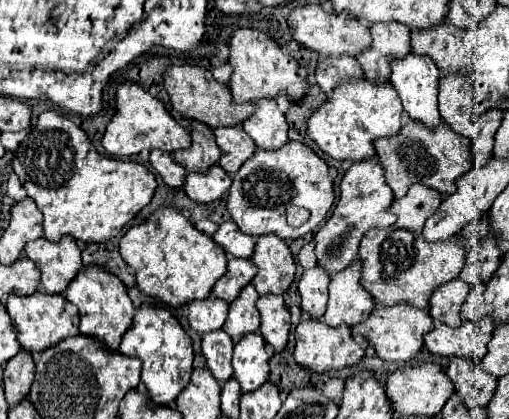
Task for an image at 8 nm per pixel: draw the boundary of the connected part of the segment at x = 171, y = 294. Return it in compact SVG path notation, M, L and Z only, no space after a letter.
M158 208L144 222L126 230L120 240L120 254L134 270L138 288L168 306L182 306L208 298L216 280L226 274L226 252L214 238L200 232L180 210Z

